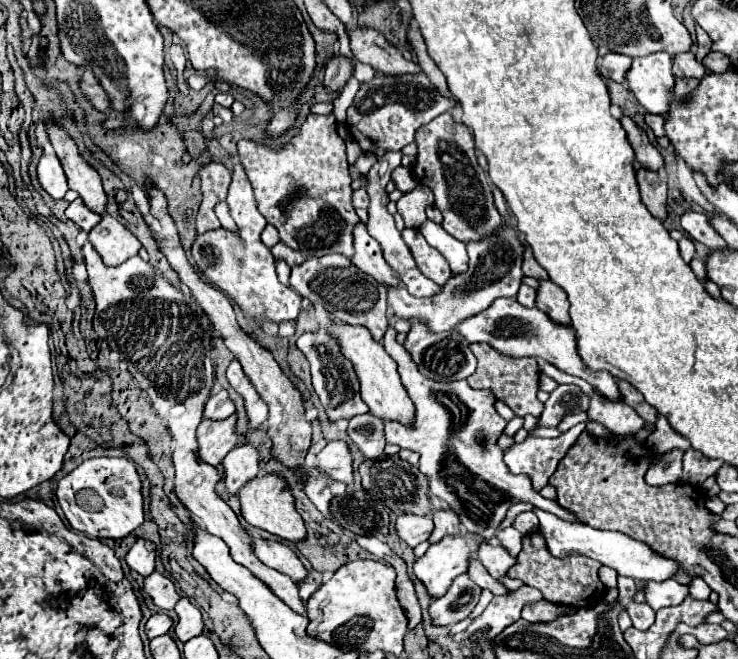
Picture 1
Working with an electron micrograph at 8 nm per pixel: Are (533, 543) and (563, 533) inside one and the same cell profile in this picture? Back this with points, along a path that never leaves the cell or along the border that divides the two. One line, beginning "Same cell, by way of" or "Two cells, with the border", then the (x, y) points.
Two cells, with the border (538, 531), (544, 536), (548, 550), (555, 557), (565, 558), (569, 555), (584, 555), (601, 563), (602, 566)

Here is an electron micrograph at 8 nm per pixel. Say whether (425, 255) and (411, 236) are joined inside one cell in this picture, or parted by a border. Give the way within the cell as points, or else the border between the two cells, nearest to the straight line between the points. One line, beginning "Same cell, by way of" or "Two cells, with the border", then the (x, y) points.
Same cell, by way of (411, 242)

